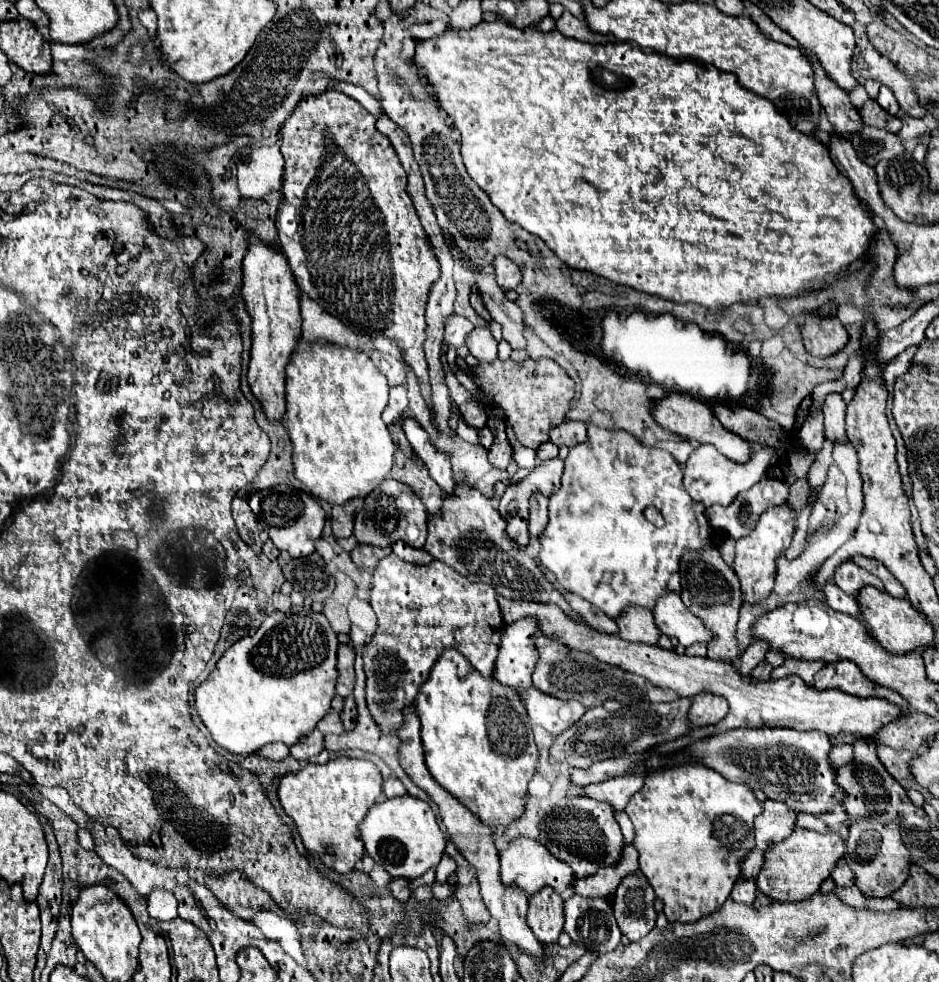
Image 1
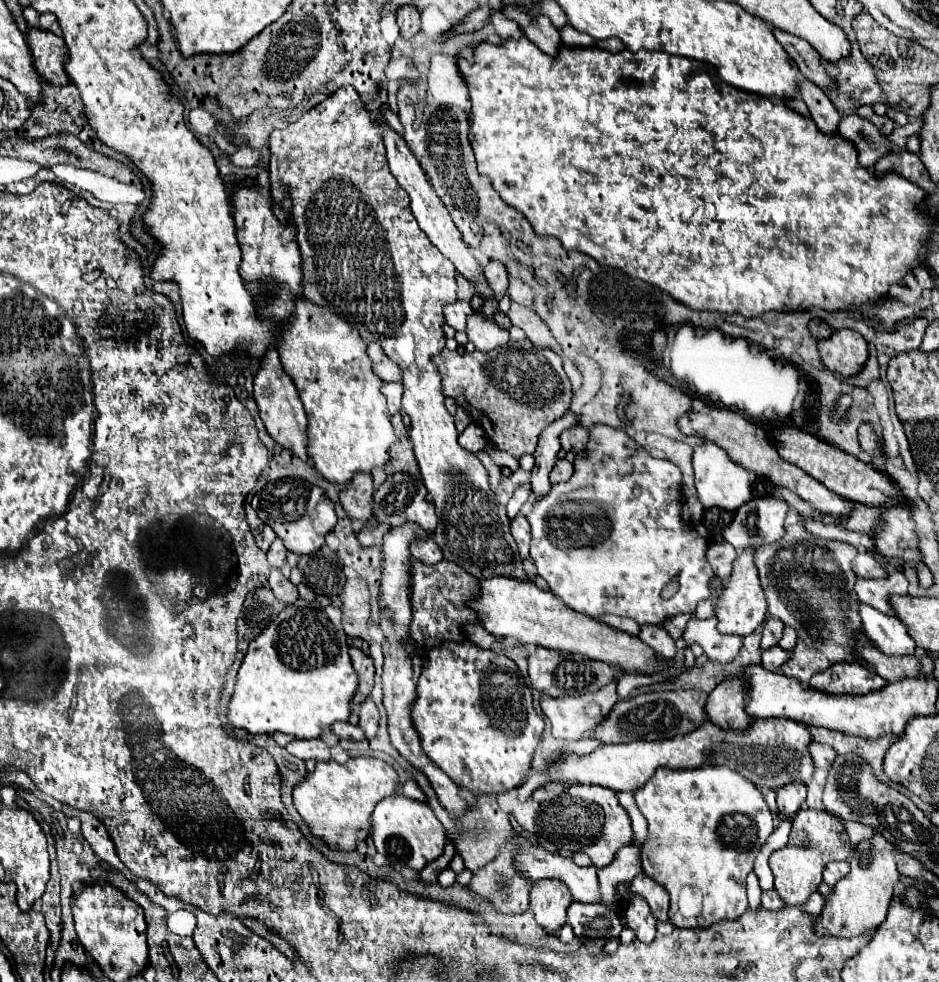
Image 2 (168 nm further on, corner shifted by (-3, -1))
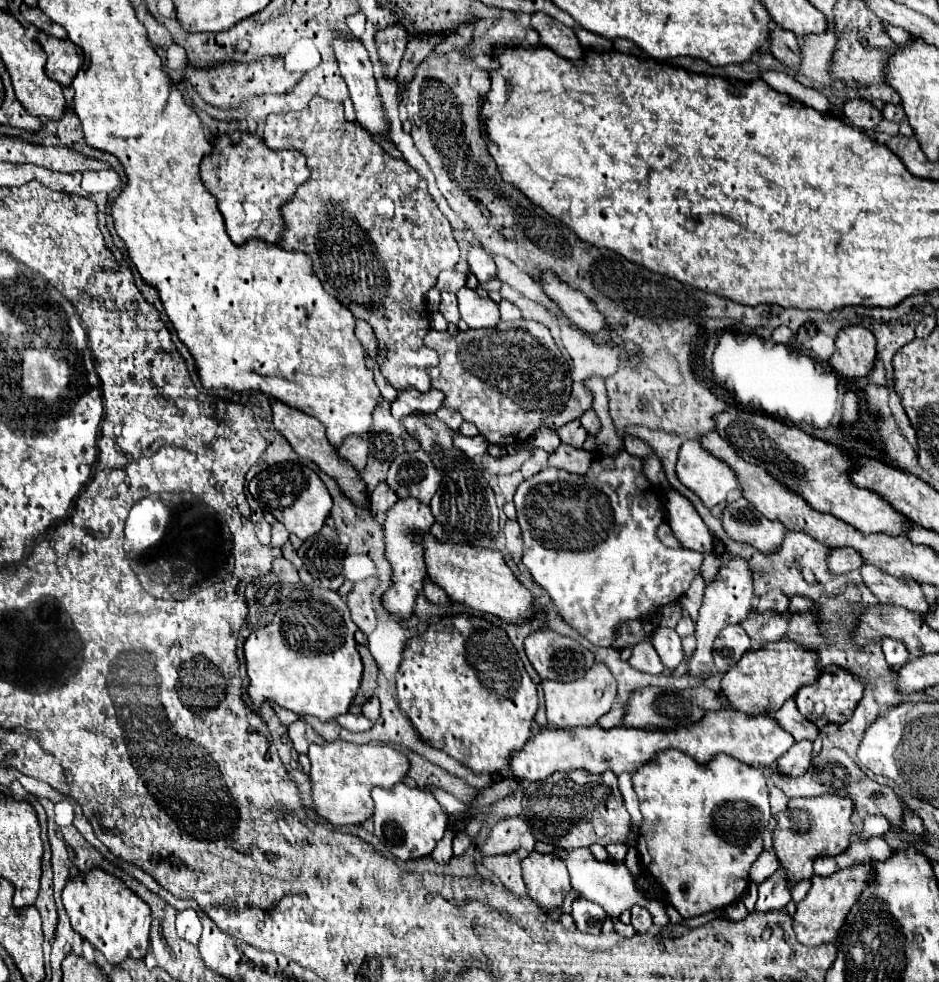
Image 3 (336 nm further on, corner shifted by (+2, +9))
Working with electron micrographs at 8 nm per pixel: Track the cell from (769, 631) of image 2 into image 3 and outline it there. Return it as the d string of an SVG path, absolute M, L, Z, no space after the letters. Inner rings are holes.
M773 591L773 593L763 593L759 597L759 605L757 605L757 613L765 613L765 611L775 611L775 613L785 613L789 605L789 599L783 599L781 591Z

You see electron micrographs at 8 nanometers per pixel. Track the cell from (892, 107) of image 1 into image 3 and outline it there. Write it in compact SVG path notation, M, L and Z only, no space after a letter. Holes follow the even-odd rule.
M885 103L885 107L883 107L883 117L885 117L887 121L901 121L901 119L905 117L905 113L903 113L903 107L901 107L901 105Z

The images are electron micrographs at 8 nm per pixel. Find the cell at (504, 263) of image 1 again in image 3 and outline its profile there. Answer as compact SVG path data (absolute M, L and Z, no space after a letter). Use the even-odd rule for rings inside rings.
M473 247L469 251L469 267L471 267L471 273L479 279L479 283L485 283L489 279L495 277L495 263L493 263L493 257L481 249L481 247Z

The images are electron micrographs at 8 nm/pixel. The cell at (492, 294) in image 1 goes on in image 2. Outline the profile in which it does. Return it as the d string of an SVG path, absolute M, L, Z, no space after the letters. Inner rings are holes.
M380 111L372 113L372 121L374 121L376 125L380 125L380 129L382 129L382 141L384 141L384 147L386 147L386 157L388 157L390 171L392 171L392 175L396 177L396 181L400 183L400 187L406 189L406 193L410 195L410 201L412 201L410 207L412 207L412 213L414 213L414 217L416 217L420 229L422 229L422 231L428 235L428 239L440 249L440 253L446 255L446 257L454 263L454 267L456 267L462 275L466 275L468 279L474 279L474 283L478 285L478 291L484 295L484 299L488 299L488 297L492 295L492 291L490 291L490 287L486 287L486 281L484 281L484 277L482 277L482 267L478 265L478 261L474 259L474 255L468 251L468 245L464 243L464 239L462 239L462 235L460 235L460 231L458 231L458 227L454 225L454 221L452 221L448 209L444 207L444 203L440 201L440 197L438 197L436 191L432 189L432 185L430 185L428 177L424 175L424 171L422 171L418 159L416 159L414 153L408 149L406 141L404 141L396 131L392 131L392 127L386 123L386 119L382 117Z

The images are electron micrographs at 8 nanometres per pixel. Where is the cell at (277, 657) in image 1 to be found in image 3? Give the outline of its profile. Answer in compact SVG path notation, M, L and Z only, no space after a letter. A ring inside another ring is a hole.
M295 589L279 607L273 621L253 631L243 645L249 687L247 693L255 707L263 701L275 701L279 707L297 715L313 715L321 721L331 721L347 713L361 681L363 663L355 649L355 623L349 617L345 599L329 589Z

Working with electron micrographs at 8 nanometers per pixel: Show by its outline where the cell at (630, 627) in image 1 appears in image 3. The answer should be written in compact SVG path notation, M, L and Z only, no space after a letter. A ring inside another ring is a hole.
M657 627L649 639L667 669L675 669L681 663L681 659L685 657L683 649L681 649L681 637L677 635L675 629Z

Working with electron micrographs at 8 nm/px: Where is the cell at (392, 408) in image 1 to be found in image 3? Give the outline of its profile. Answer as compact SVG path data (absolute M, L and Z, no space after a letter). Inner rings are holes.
M371 363L371 371L375 373L375 385L379 387L383 399L387 399L387 401L395 401L395 399L397 399L397 389L395 389L391 383L387 383L387 381L383 379L383 375L379 373L379 367L377 367L375 363Z

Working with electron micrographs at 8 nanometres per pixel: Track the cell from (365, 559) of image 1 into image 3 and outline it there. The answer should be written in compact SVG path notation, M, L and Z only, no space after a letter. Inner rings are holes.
M379 483L369 497L369 511L371 511L373 519L381 521L385 517L385 513L391 509L391 505L395 505L395 493L391 493L387 489L387 485Z

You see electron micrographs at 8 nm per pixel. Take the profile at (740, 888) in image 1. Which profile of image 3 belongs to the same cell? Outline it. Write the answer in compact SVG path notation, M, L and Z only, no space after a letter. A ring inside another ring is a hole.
M763 851L763 853L757 857L757 861L751 865L749 879L759 885L759 883L763 883L767 877L771 877L777 869L779 869L777 855L775 855L773 851Z

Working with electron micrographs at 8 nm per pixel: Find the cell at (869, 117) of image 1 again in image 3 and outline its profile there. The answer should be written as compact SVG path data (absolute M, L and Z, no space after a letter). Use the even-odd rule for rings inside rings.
M849 99L843 107L843 115L845 119L861 129L871 129L877 127L881 123L881 111L877 107L871 105L871 101L867 99Z

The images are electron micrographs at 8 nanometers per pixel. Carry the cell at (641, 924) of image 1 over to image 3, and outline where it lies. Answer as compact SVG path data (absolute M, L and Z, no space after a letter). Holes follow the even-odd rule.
M635 905L635 909L631 909L631 925L637 933L647 933L653 927L653 917L645 907Z

